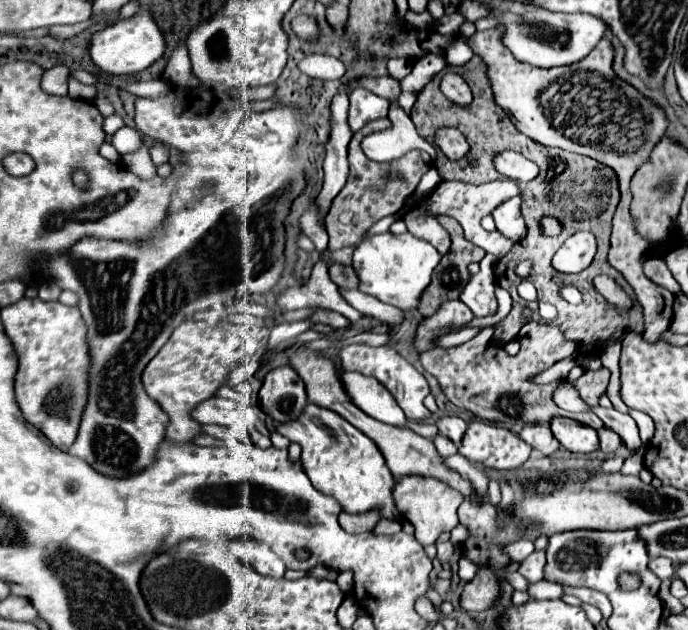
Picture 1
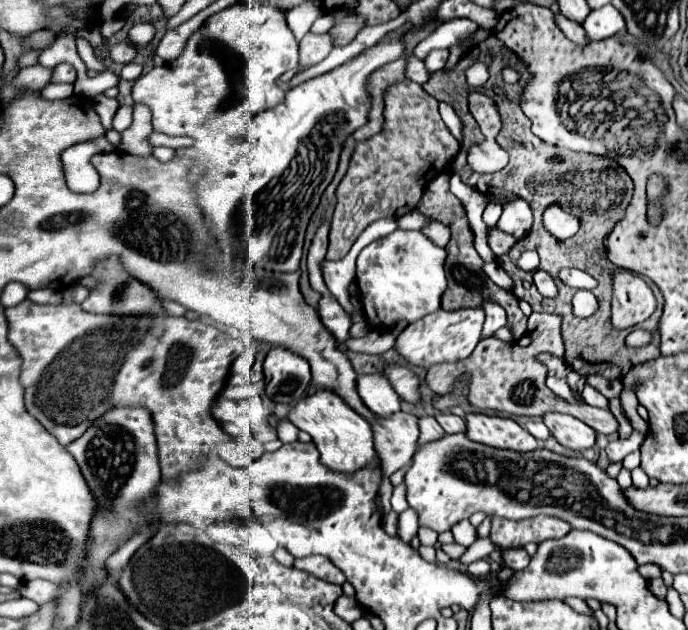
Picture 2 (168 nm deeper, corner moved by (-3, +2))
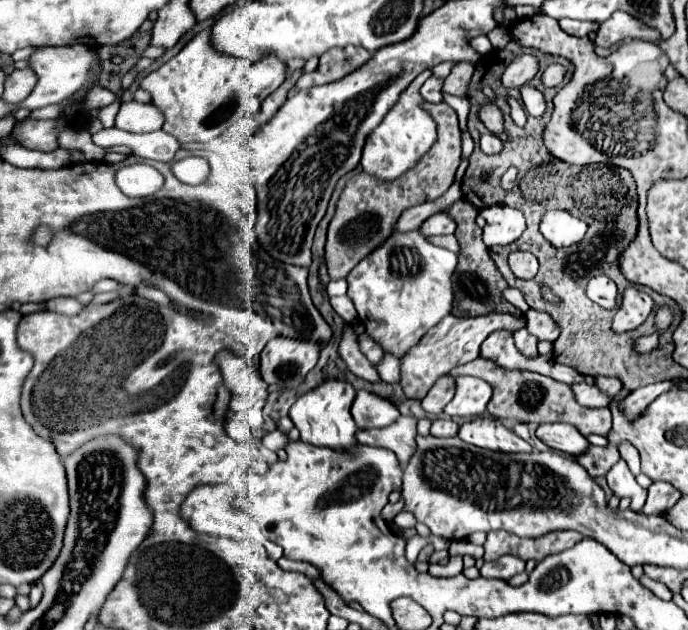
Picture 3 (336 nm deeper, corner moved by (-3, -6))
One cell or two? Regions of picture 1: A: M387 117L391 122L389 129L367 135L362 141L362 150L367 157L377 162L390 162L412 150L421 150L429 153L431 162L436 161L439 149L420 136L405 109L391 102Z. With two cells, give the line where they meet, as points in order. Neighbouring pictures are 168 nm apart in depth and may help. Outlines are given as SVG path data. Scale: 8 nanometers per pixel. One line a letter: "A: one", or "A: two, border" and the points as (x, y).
A: one

